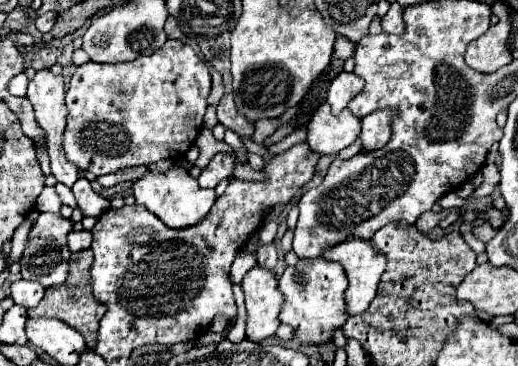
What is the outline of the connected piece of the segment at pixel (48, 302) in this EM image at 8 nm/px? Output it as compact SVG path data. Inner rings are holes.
M85 249L79 253L73 253L71 261L69 261L69 275L67 281L63 285L57 287L49 287L45 291L45 297L41 299L41 303L33 309L29 309L29 317L39 319L39 317L55 317L65 321L67 325L71 325L73 329L77 329L83 337L89 349L95 349L95 339L97 339L97 329L99 329L99 319L105 315L105 309L99 301L95 301L95 297L91 295L91 277L89 277L89 269L93 263L93 251Z

